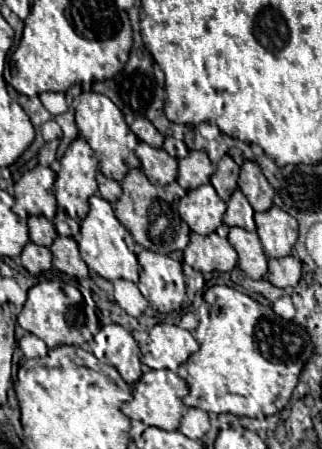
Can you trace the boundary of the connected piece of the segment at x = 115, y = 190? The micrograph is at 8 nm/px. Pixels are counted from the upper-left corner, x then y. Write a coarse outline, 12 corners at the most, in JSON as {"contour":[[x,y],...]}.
{"contour":[[97,174],[101,198],[115,204],[123,194],[117,180]]}

